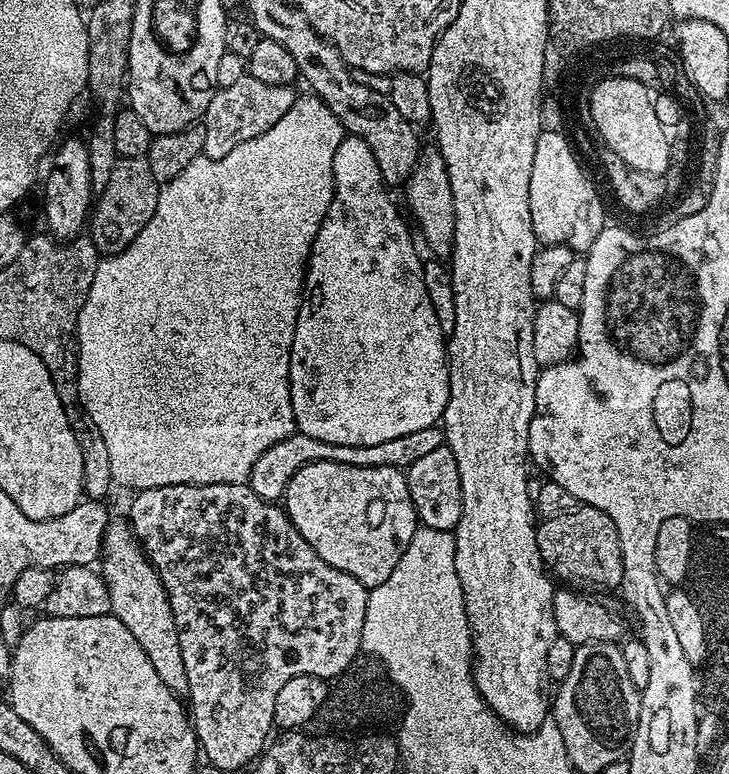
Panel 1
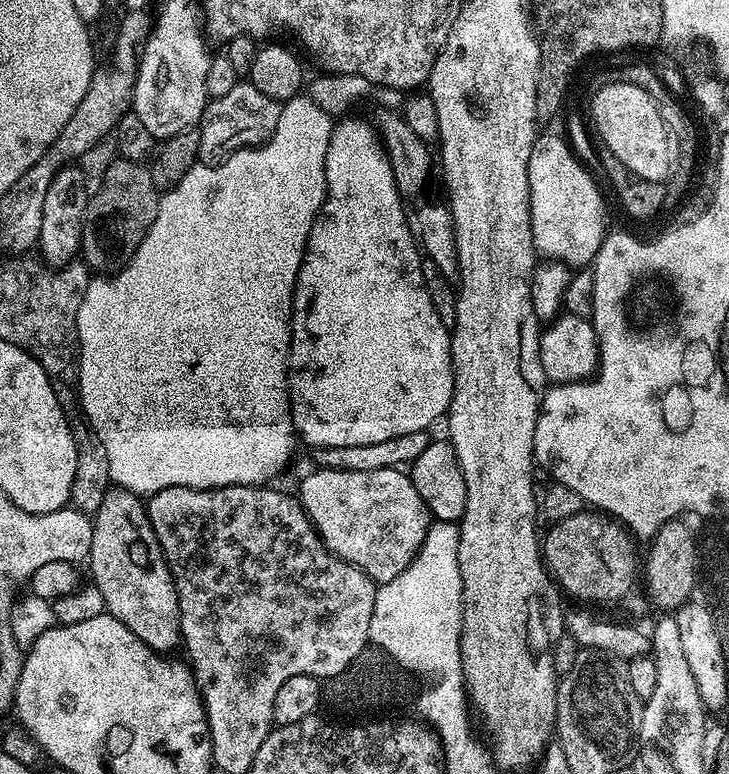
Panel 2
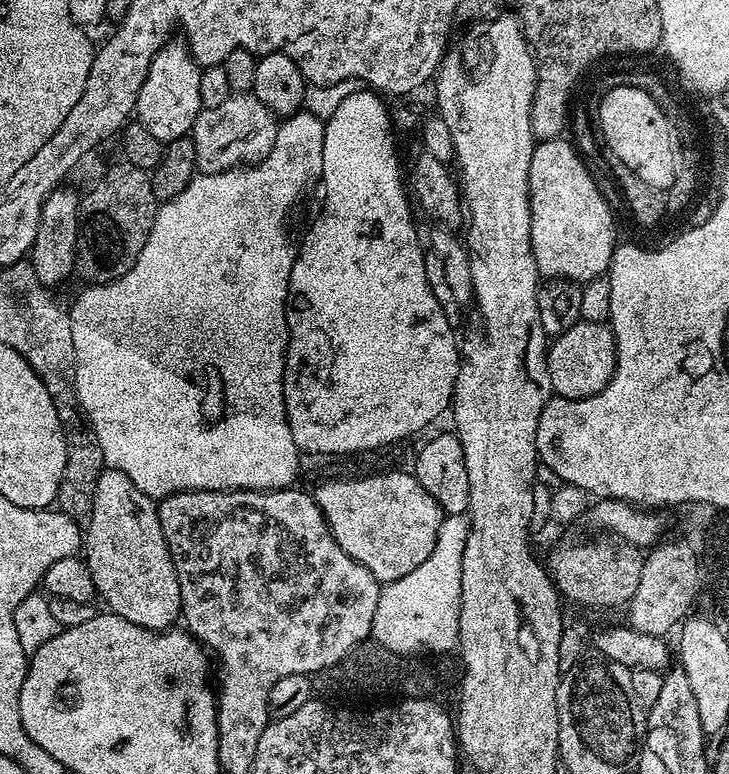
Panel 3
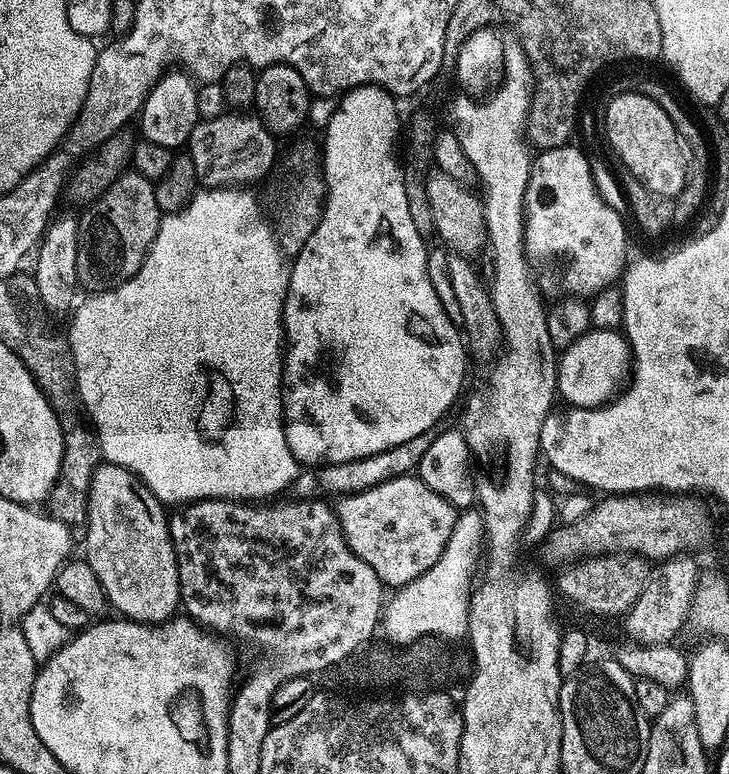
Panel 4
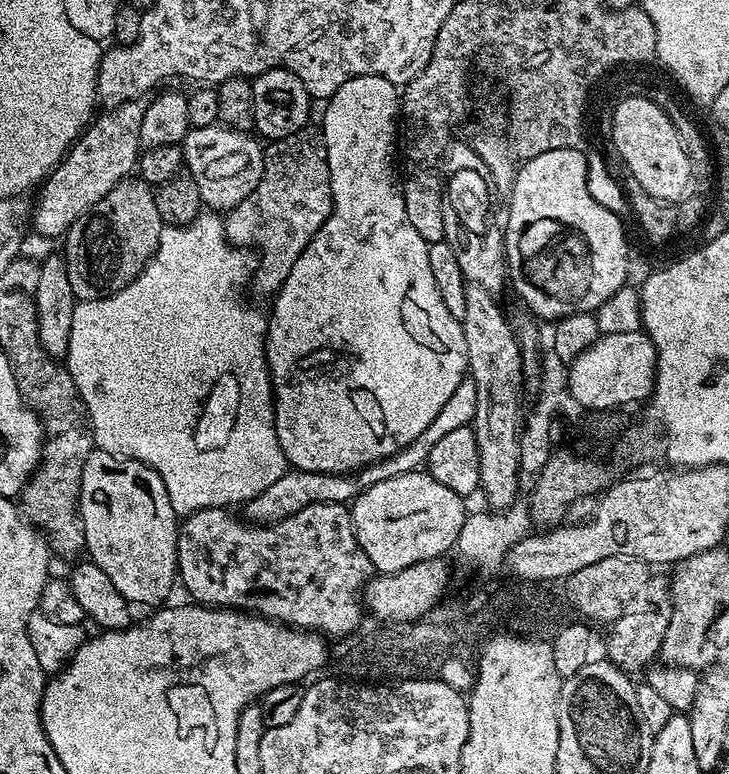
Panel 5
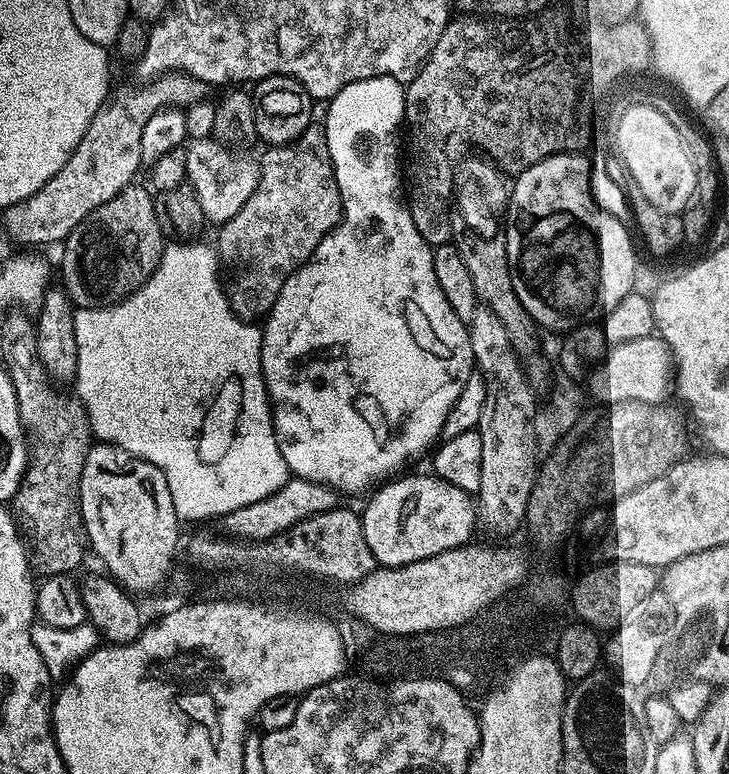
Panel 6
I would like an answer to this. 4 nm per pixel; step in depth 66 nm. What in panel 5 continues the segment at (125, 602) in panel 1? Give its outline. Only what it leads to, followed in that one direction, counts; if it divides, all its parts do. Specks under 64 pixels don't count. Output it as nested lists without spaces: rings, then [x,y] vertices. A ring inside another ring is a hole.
[[[103,450],[89,451],[84,458],[82,466],[82,486],[80,487],[80,521],[84,523],[84,546],[91,563],[102,566],[102,570],[106,570],[107,577],[110,582],[114,582],[115,589],[118,594],[122,594],[122,598],[128,600],[129,605],[136,604],[156,604],[152,606],[160,606],[165,603],[164,600],[172,592],[172,583],[175,585],[178,580],[176,571],[176,530],[178,527],[178,513],[174,510],[174,506],[170,502],[170,494],[166,494],[166,486],[162,482],[162,478],[157,474],[149,464],[144,464],[140,460],[131,460],[129,456],[118,456],[114,452],[105,452]]]

